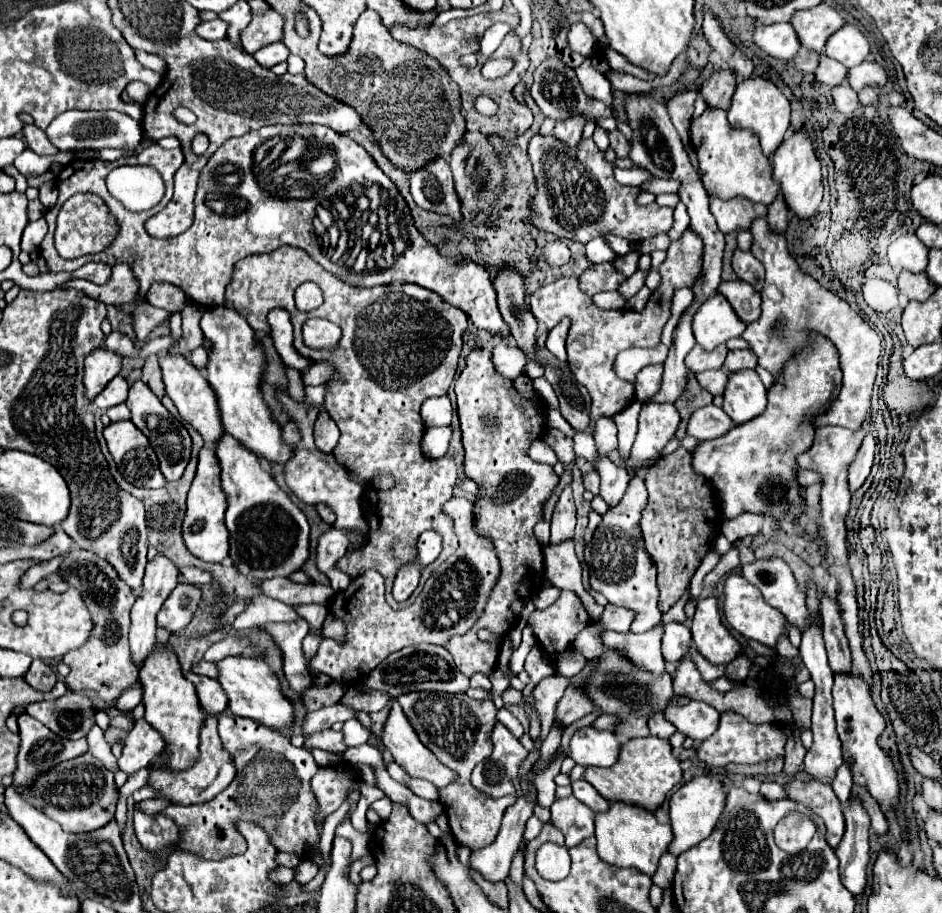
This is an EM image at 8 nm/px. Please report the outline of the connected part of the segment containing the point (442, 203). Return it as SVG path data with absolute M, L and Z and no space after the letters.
M436 160L430 168L422 168L422 172L412 172L410 192L420 208L440 216L450 216L456 224L460 222L460 200L456 196L452 172L446 160Z

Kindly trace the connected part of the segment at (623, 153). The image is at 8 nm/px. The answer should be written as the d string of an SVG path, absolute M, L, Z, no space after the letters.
M620 130L610 132L610 146L614 148L618 158L626 158L628 152L630 152L630 144L628 144L628 140L624 138L624 134Z

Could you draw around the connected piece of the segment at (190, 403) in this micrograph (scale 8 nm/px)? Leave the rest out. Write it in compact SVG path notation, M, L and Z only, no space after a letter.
M176 352L160 356L160 368L162 368L166 392L172 398L172 402L176 404L180 416L202 434L206 446L214 448L216 442L224 436L224 426L222 426L222 420L220 420L218 400L216 400L214 390L210 388L208 380L202 376L202 372L198 368L194 368L184 356L178 356Z

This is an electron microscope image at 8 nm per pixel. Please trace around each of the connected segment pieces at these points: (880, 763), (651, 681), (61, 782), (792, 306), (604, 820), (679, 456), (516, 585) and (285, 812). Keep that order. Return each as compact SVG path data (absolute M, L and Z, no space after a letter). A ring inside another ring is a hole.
M834 676L834 710L838 734L842 740L844 760L852 760L852 774L856 784L866 784L870 794L880 802L882 810L888 806L896 808L898 802L898 780L896 770L884 750L878 746L878 734L884 730L884 718L876 710L868 684L860 676Z
M604 650L604 654L600 656L598 672L594 672L590 680L586 680L586 694L594 700L596 708L600 708L606 714L614 714L622 720L622 724L616 728L616 734L620 736L622 742L626 742L632 738L650 736L646 716L650 716L650 712L662 712L670 702L670 698L674 696L674 690L668 674L660 678L646 676L646 672L642 672L640 668L634 668L634 664L618 656L618 652Z
M74 758L58 764L58 768L42 774L36 780L36 786L30 790L22 790L22 796L34 804L34 808L42 808L46 816L56 820L64 832L92 832L106 826L114 818L118 788L114 782L114 774L104 768L98 758Z
M766 216L756 218L752 228L750 228L750 232L752 232L752 248L750 248L750 252L764 264L764 268L766 268L766 282L764 282L764 288L760 292L762 294L762 316L754 324L746 326L742 338L750 342L752 352L758 356L758 364L764 366L766 370L770 370L774 374L774 378L784 368L784 364L794 356L794 352L800 350L802 344L806 344L810 330L816 330L816 332L824 334L826 338L830 338L834 342L834 346L838 348L838 352L840 352L840 368L842 368L842 374L844 374L844 382L842 382L840 396L830 404L826 414L820 414L820 416L814 418L814 424L816 426L832 424L832 426L846 426L850 430L858 430L868 420L868 414L870 414L870 408L872 408L870 406L870 396L872 396L872 386L874 386L874 378L876 378L876 372L878 372L878 360L880 360L880 352L882 352L880 336L844 300L840 300L830 290L822 288L812 276L806 276L798 268L794 258L788 254L786 238L782 234L774 232L768 226Z
M612 802L608 812L596 814L596 840L598 840L598 856L606 864L618 866L618 868L636 868L638 872L646 876L654 876L660 858L668 852L668 846L672 842L672 826L660 824L656 816L644 808Z
M682 446L676 452L664 456L664 460L660 460L654 468L650 468L644 480L648 488L648 506L642 512L642 532L646 550L658 566L658 608L668 612L670 606L686 594L690 578L722 530L724 516L714 486L704 476L694 472L690 452Z
M474 348L466 356L466 366L454 384L458 398L458 418L462 428L462 446L466 454L464 472L480 488L478 500L474 502L474 528L480 536L492 540L502 570L478 622L464 636L452 636L448 644L444 645L456 662L456 668L470 678L476 672L482 672L486 676L492 674L492 646L496 644L480 642L478 630L490 626L488 630L496 632L498 636L508 634L516 626L516 616L510 608L512 600L532 598L544 582L542 546L532 536L532 528L536 522L542 520L544 502L552 496L560 478L552 466L538 464L528 456L530 444L544 434L548 406L544 404L542 418L544 400L524 398L514 388L512 380L498 374L492 362L492 350ZM490 410L498 410L498 414L490 414ZM494 492L498 496L498 504L500 500L504 500L500 504L500 510L494 510Z
M230 712L218 714L218 732L220 732L224 748L228 750L228 754L232 756L232 760L236 764L238 774L236 774L236 780L224 792L220 792L214 800L210 800L206 804L168 806L164 810L164 812L170 812L170 816L174 816L174 820L178 820L178 828L180 828L180 836L182 836L180 848L190 848L190 852L200 852L200 856L206 856L210 860L224 860L228 856L244 854L246 840L234 828L234 822L250 820L250 822L262 824L262 828L266 828L270 832L272 844L280 852L286 852L286 850L290 852L290 848L298 848L298 852L302 852L302 856L306 858L318 842L318 830L314 824L316 804L314 804L314 794L310 792L310 778L318 770L318 764L314 762L312 754L306 748L292 746L288 736L274 732L270 728L262 728L254 720L240 718Z

